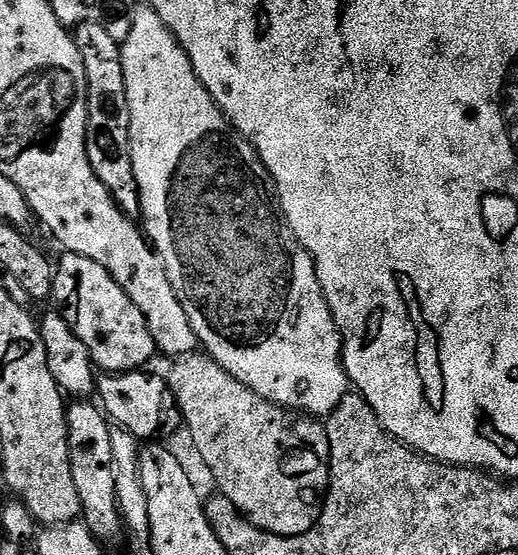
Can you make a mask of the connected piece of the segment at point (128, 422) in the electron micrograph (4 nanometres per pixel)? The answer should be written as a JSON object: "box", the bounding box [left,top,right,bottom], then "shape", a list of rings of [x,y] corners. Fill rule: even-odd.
{"box":[95,371,177,441],"shape":[[[145,371],[102,374],[95,383],[95,391],[102,410],[118,426],[127,428],[138,440],[147,441],[156,435],[165,424],[177,419],[176,404],[169,398],[166,380]],[[100,397],[100,398],[99,398]]]}

